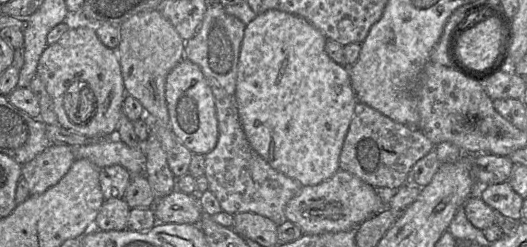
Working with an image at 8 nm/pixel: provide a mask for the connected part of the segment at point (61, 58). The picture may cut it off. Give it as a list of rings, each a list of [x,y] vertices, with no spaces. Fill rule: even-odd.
[[[71,23],[71,28],[60,39],[44,49],[38,61],[36,75],[42,80],[52,99],[53,109],[60,126],[87,138],[114,138],[127,94],[117,50],[108,48],[100,41],[95,26]],[[78,81],[86,82],[95,96],[95,115],[87,125],[73,123],[63,106],[65,92],[70,85]]]

